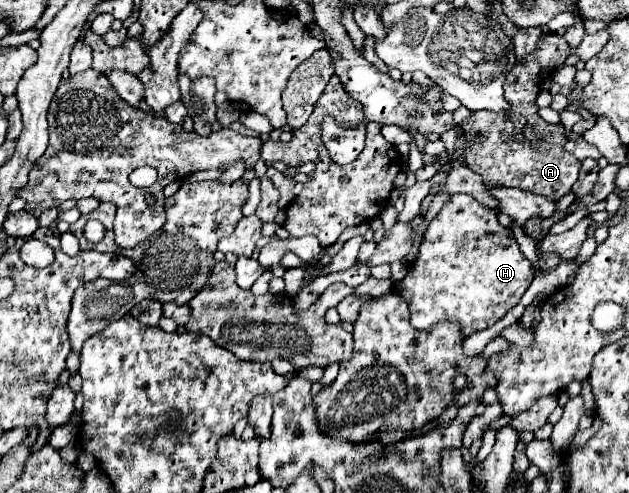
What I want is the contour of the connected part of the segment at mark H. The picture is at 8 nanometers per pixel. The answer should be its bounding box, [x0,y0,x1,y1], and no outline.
[394,195,532,335]

